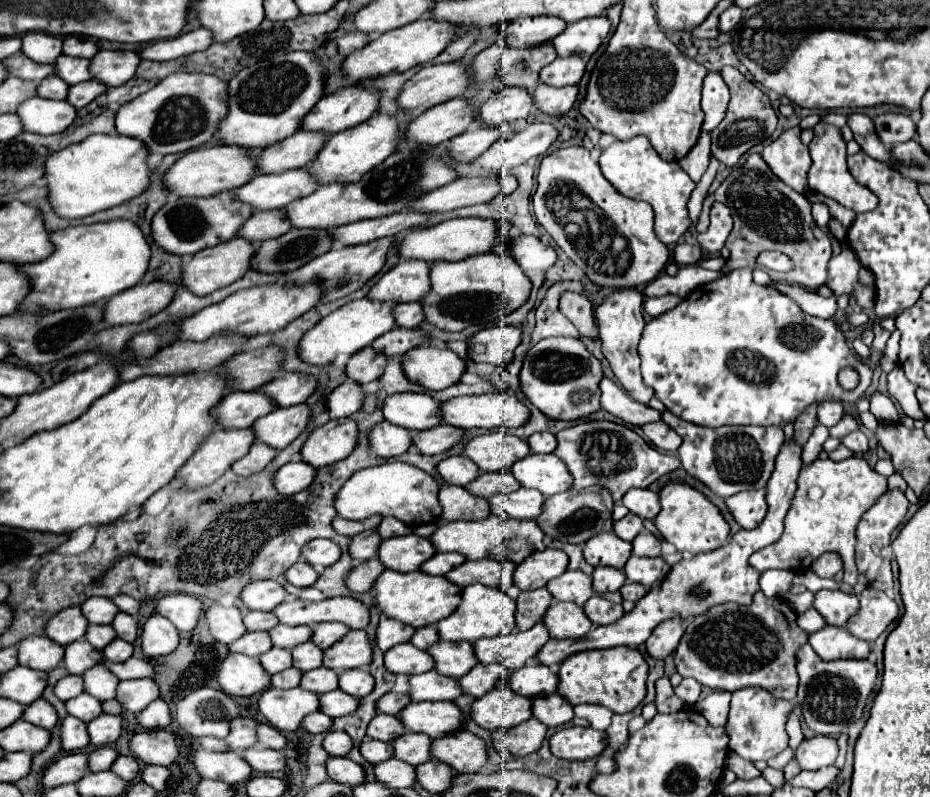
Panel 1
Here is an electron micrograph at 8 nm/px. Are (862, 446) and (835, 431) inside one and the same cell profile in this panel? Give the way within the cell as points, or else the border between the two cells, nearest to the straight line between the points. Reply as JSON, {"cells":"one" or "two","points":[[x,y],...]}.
{"cells":"two","points":[[840,439],[862,428]]}

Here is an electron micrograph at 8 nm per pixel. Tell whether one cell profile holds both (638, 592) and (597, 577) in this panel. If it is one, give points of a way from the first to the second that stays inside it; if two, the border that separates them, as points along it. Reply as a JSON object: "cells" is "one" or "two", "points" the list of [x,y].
{"cells":"two","points":[[620,591],[620,588],[622,588],[622,586],[624,586],[624,584],[627,581]]}

